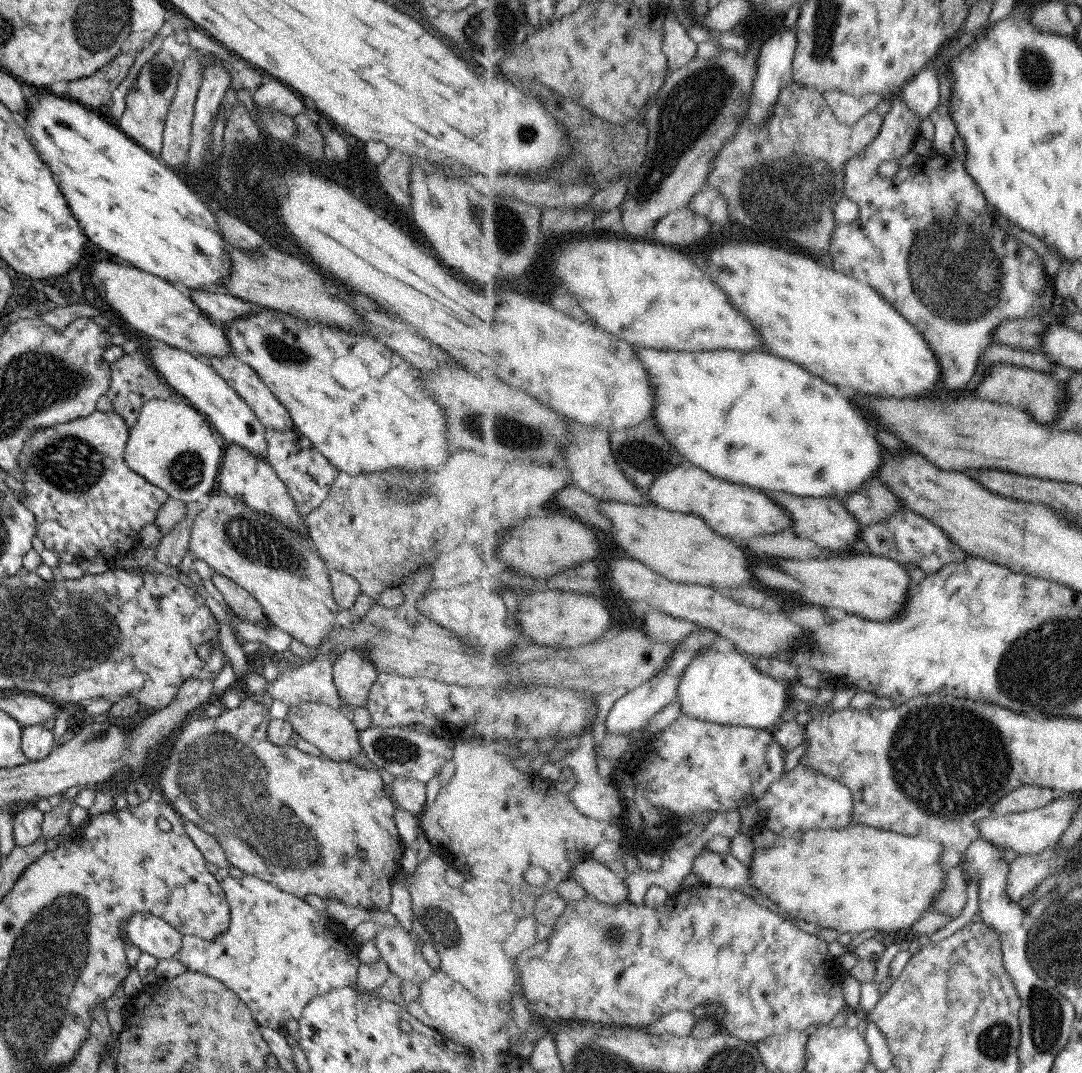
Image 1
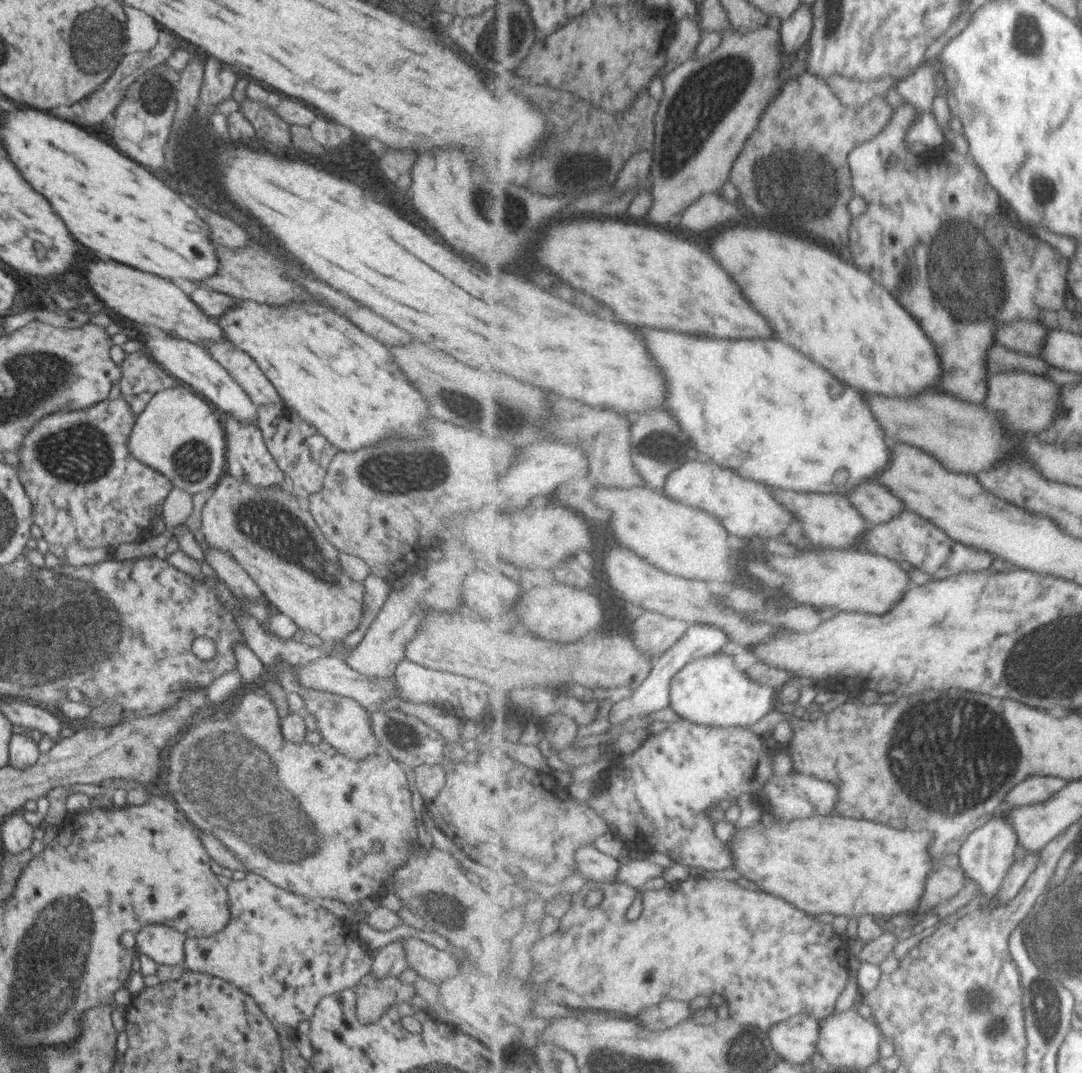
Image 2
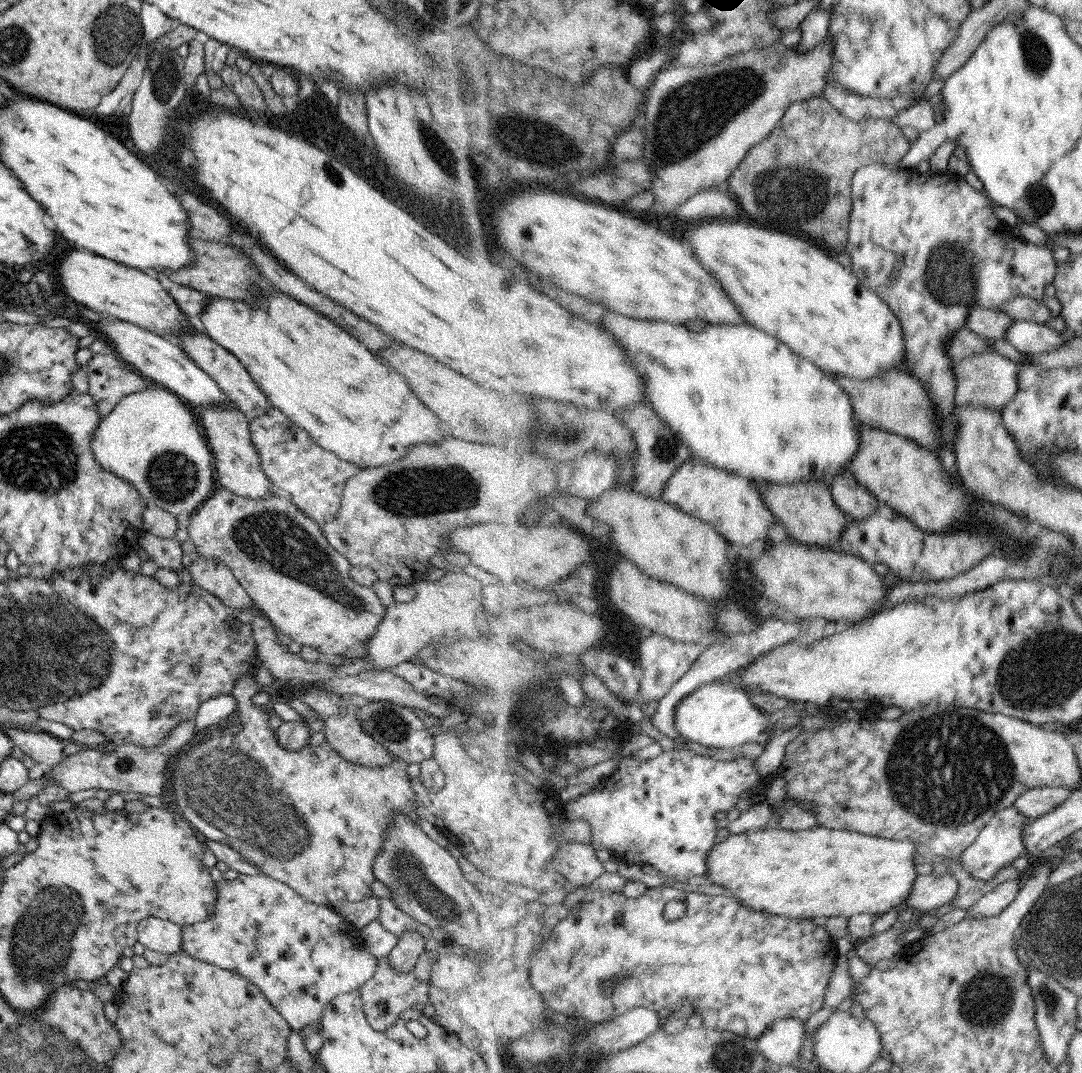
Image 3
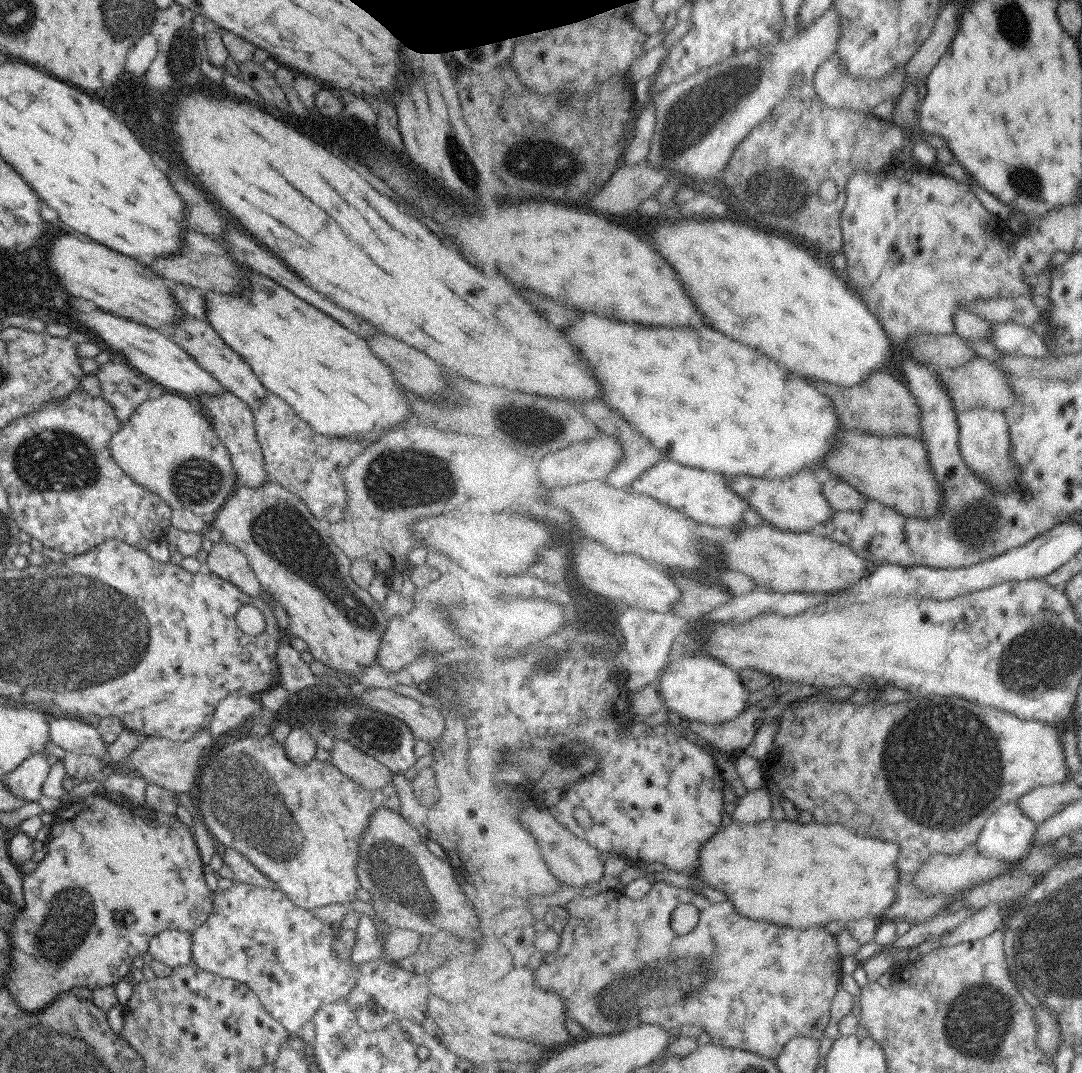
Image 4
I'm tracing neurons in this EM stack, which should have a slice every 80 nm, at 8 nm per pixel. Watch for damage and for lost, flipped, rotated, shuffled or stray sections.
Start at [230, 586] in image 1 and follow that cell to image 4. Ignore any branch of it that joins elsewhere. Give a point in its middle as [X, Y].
[226, 561]

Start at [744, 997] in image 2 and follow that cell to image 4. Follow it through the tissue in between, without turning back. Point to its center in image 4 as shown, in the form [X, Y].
[621, 964]

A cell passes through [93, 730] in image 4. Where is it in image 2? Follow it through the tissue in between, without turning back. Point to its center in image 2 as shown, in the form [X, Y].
[22, 713]

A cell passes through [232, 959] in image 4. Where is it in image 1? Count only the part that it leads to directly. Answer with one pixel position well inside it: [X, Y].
[279, 954]

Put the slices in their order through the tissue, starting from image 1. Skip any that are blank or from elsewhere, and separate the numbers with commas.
1, 2, 3, 4

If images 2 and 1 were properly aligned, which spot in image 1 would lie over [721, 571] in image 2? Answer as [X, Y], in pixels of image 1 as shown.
[713, 568]

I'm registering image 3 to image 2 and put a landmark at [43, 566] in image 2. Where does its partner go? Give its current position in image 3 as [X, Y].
[17, 589]

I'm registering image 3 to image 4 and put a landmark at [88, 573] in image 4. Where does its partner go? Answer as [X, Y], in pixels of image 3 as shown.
[58, 587]

